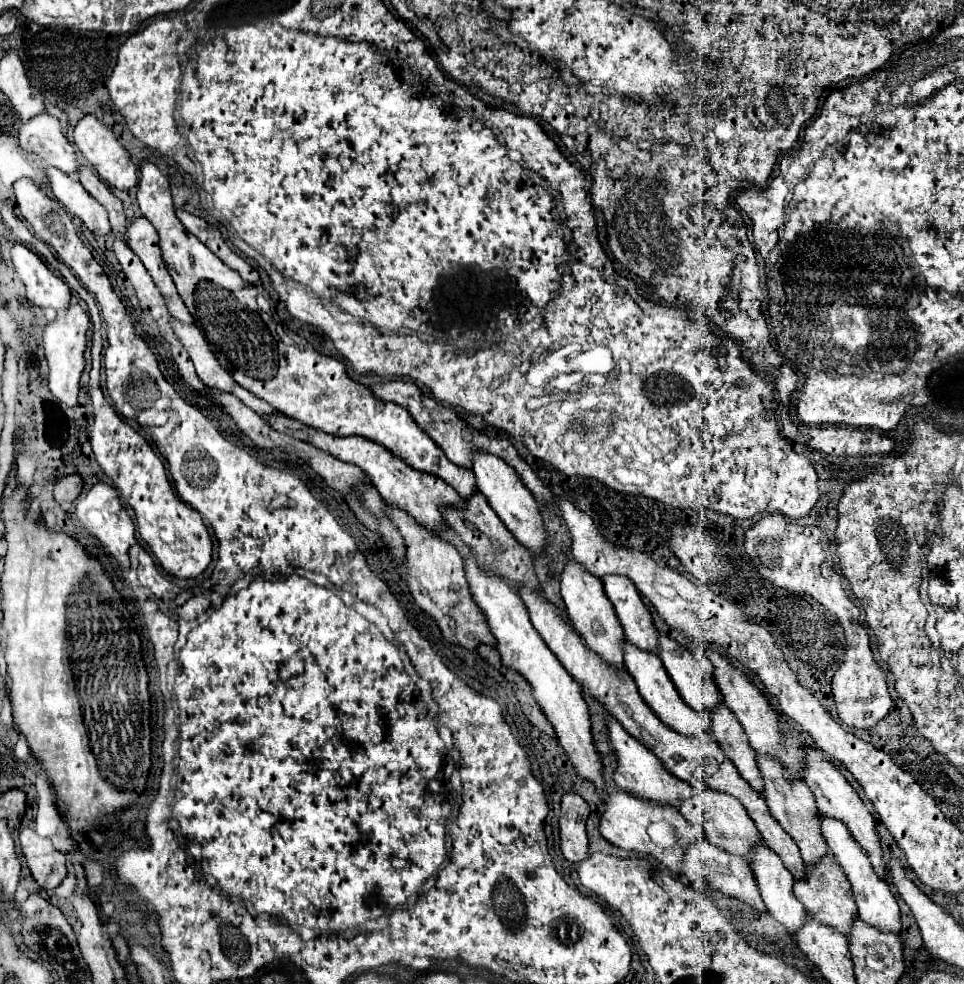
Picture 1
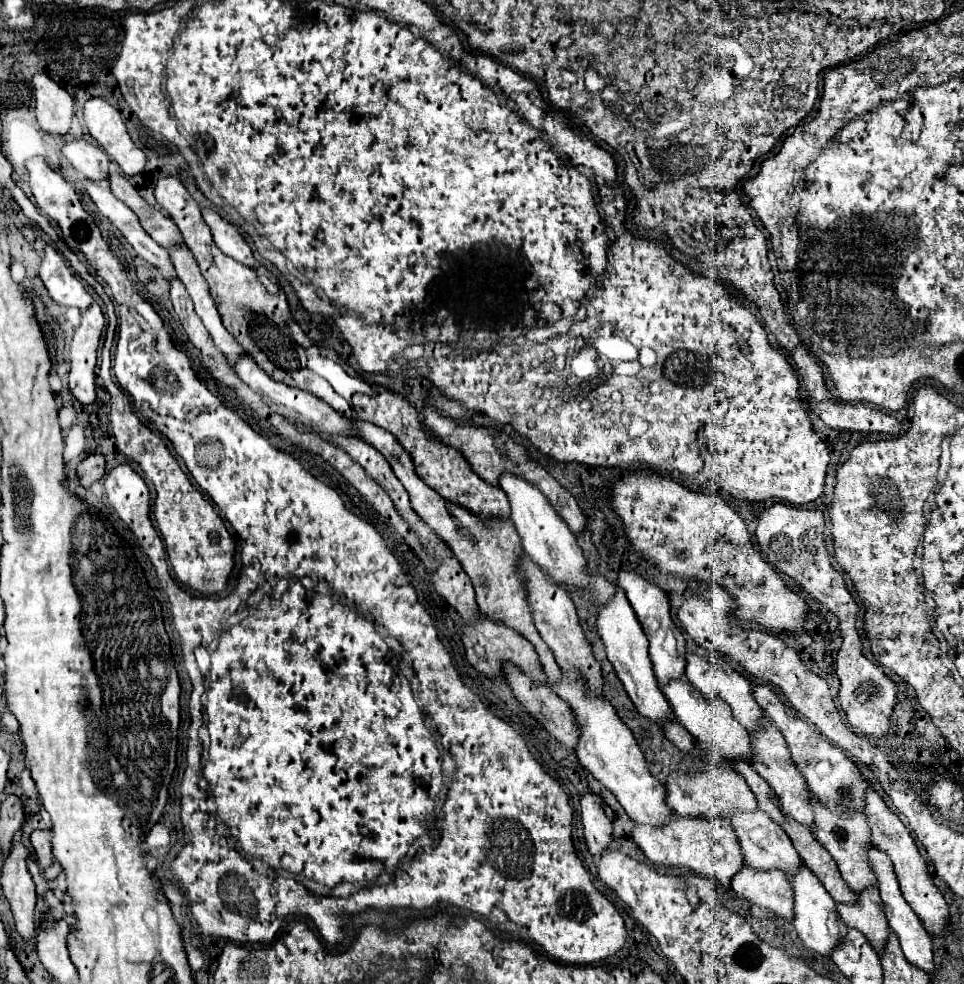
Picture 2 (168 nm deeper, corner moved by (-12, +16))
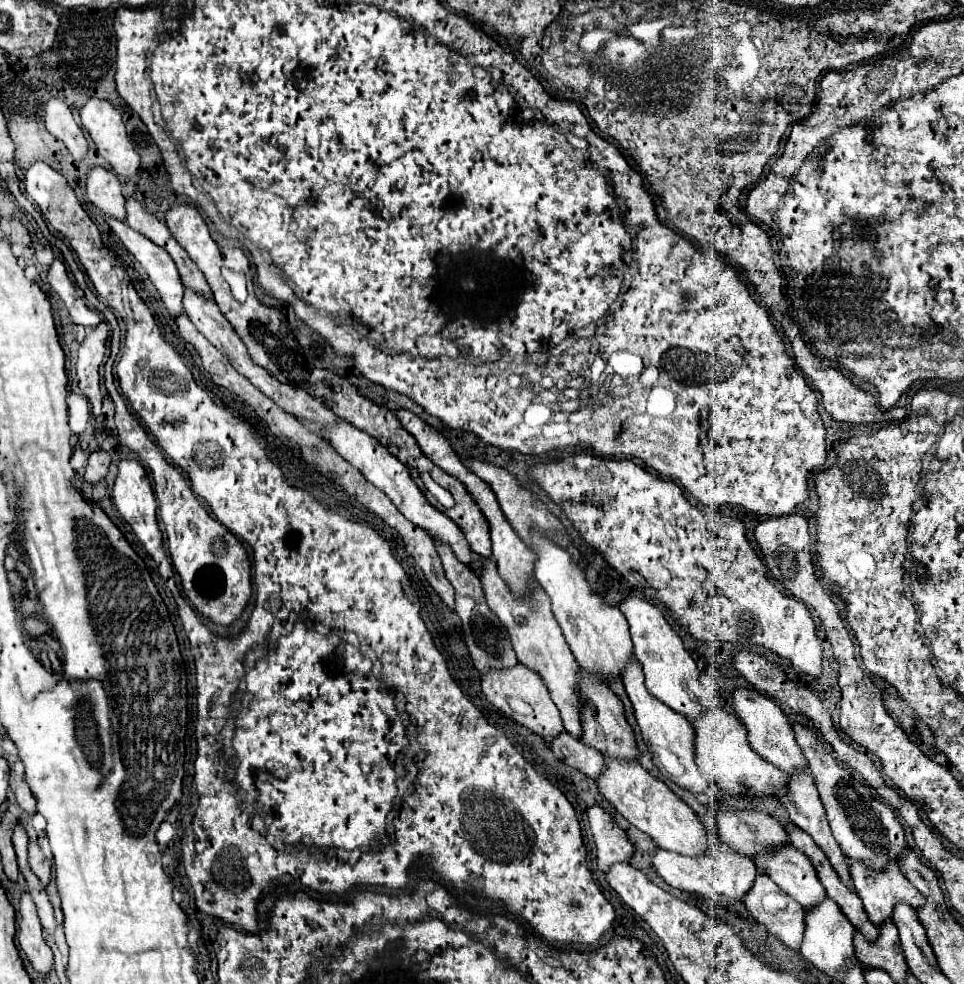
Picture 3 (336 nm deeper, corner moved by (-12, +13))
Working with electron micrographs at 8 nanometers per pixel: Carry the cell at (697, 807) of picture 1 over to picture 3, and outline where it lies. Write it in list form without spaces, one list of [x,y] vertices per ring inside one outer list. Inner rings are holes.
[[[786,843],[786,847],[762,851],[762,855],[754,857],[754,863],[760,873],[768,875],[782,891],[796,899],[804,909],[814,907],[826,895],[810,859],[794,845]]]

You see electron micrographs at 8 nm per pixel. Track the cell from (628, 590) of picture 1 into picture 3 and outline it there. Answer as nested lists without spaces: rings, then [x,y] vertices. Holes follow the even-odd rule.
[[[626,595],[620,603],[620,611],[624,613],[624,617],[630,625],[634,653],[646,675],[646,689],[656,699],[666,703],[670,709],[686,715],[688,719],[696,717],[706,707],[712,707],[714,703],[720,701],[714,693],[706,693],[704,687],[700,685],[696,661],[684,649],[682,639],[674,633],[674,629],[670,627],[670,623],[666,621],[666,617],[658,605],[654,605],[652,601],[644,599],[644,597]]]

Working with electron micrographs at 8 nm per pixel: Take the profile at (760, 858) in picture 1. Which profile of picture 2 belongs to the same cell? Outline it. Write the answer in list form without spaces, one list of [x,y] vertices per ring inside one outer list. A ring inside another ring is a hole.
[[[800,868],[798,876],[792,880],[794,886],[794,900],[796,900],[796,916],[794,916],[794,928],[802,940],[802,944],[808,950],[818,952],[820,956],[830,956],[830,952],[842,944],[842,938],[848,934],[846,924],[842,922],[836,902],[832,900],[832,896],[826,892],[826,888],[822,886],[822,882],[808,870],[808,868]]]

